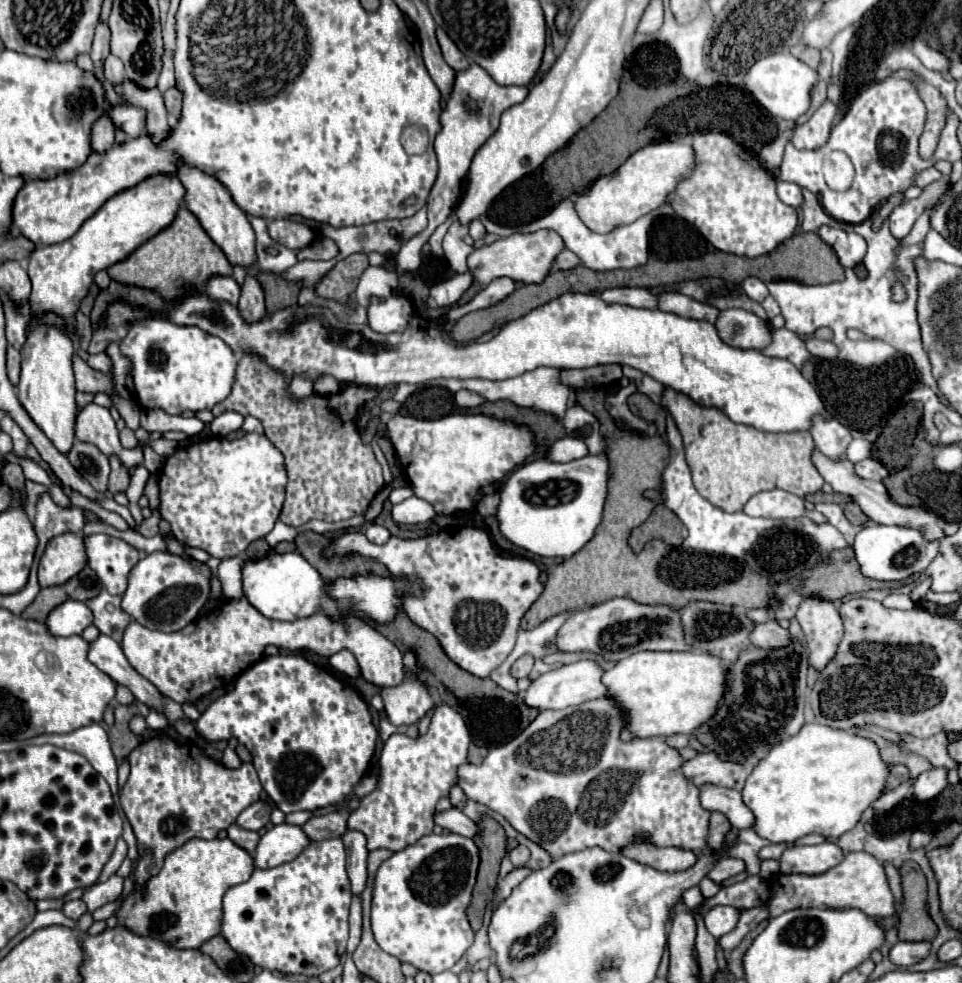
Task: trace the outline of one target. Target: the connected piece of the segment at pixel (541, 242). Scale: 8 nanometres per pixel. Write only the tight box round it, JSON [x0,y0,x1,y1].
[468,229,566,285]

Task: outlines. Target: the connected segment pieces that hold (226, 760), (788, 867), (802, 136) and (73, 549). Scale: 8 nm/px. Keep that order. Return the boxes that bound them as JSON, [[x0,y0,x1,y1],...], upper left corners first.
[[222,739,242,769],[780,843,844,875],[792,101,836,149],[38,533,88,587]]

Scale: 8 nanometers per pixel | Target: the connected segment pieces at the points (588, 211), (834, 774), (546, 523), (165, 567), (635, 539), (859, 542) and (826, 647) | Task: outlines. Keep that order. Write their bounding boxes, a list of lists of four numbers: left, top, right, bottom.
[[576,136,694,233],[742,723,890,843],[500,455,608,557],[122,551,214,631],[630,505,686,551],[852,525,932,581],[796,597,844,671]]

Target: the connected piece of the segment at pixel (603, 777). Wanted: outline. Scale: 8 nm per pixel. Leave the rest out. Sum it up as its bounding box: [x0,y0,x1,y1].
[458,697,710,859]

